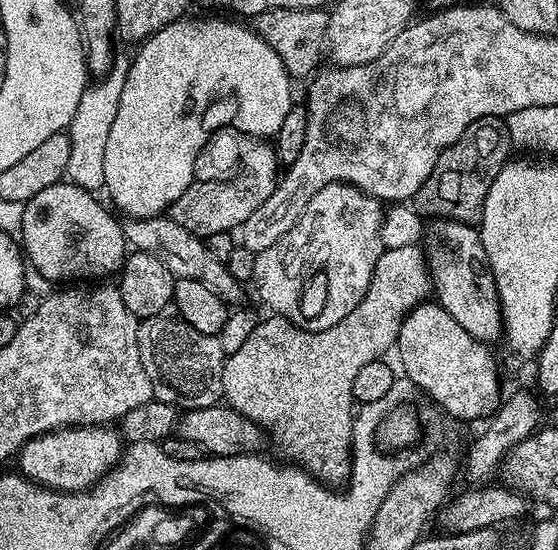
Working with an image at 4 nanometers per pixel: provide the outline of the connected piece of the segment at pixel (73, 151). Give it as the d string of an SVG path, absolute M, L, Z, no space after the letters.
M116 54L114 63L106 76L88 84L86 91L77 103L73 119L70 121L67 134L70 139L70 157L66 168L66 178L89 192L96 192L104 186L104 157L106 140L109 139L110 128L117 115L121 101L122 88L125 87L126 76L131 66L130 56Z

